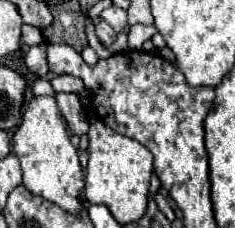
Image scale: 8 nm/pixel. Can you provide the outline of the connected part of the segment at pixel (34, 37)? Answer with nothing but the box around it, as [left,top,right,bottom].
[21,24,43,47]

